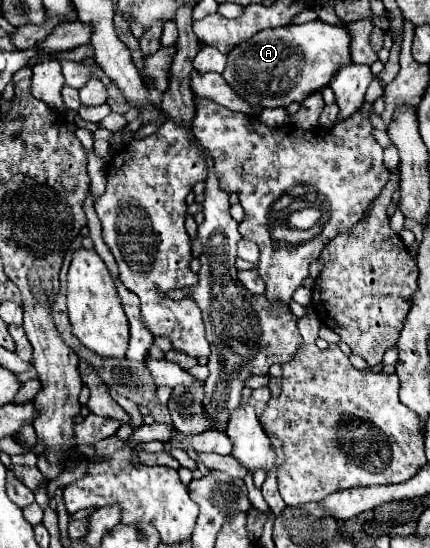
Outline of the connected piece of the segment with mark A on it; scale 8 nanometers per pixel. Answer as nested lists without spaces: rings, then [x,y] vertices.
[[[318,19],[256,33],[250,41],[236,45],[228,53],[228,65],[222,75],[250,105],[288,107],[290,103],[300,103],[308,95],[324,89],[332,81],[332,75],[350,61],[346,25],[328,25]]]

